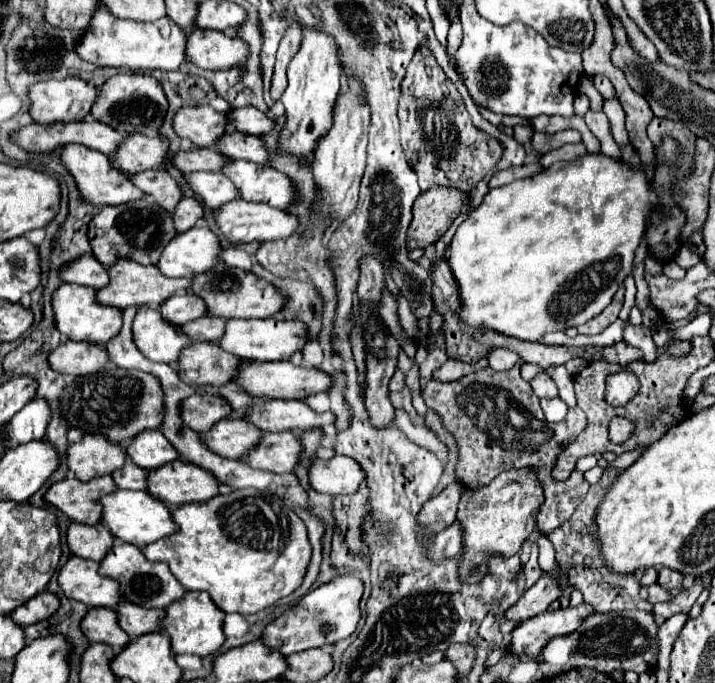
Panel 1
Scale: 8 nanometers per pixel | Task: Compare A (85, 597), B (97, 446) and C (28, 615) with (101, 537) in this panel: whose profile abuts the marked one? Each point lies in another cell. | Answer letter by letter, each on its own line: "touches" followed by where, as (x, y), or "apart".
A: touches (85, 558)
B: apart
C: apart

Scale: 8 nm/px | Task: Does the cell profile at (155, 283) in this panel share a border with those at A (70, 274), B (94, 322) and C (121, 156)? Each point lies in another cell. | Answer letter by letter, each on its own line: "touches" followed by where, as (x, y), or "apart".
A: touches (107, 277)
B: touches (104, 303)
C: apart

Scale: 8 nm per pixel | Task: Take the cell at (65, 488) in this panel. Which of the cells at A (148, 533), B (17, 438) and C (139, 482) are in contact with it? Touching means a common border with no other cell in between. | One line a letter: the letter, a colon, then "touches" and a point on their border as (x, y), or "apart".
A: touches (100, 503)
B: apart
C: touches (113, 481)

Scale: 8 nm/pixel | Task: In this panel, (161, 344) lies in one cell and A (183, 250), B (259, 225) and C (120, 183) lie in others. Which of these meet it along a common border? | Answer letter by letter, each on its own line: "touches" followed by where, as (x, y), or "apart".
A: apart
B: apart
C: apart

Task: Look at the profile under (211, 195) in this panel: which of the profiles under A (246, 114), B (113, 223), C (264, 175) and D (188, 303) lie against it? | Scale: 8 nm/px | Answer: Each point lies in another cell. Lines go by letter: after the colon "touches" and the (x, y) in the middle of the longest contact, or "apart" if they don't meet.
A: apart
B: apart
C: touches (231, 183)
D: apart

